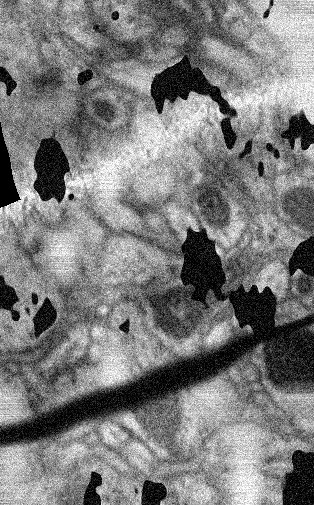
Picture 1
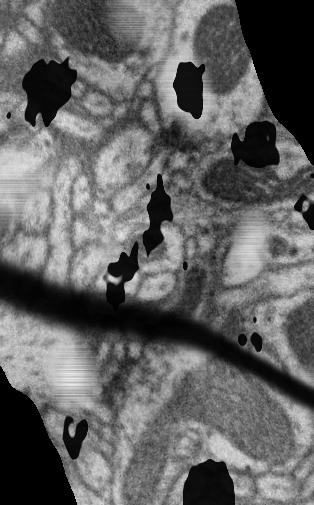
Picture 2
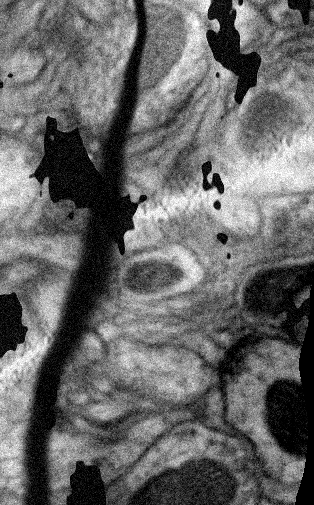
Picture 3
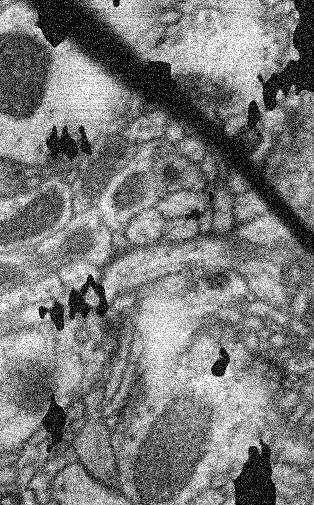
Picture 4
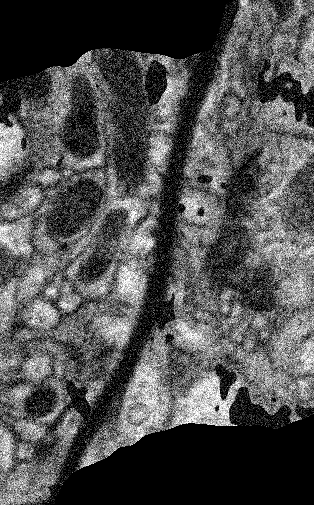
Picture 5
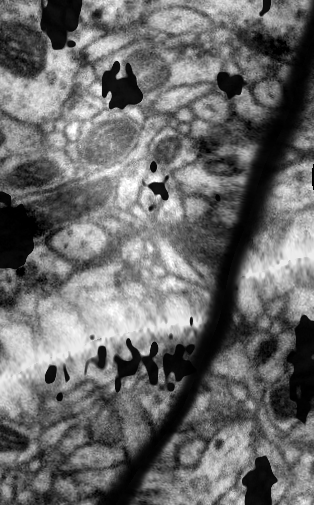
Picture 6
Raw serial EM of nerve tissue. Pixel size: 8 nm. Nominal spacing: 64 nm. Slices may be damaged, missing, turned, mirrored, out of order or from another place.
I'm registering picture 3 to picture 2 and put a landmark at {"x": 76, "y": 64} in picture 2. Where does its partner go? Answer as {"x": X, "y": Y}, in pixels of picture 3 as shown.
{"x": 151, "y": 460}

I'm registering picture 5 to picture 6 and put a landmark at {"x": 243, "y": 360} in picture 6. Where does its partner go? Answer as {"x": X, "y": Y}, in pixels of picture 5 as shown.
{"x": 291, "y": 294}

